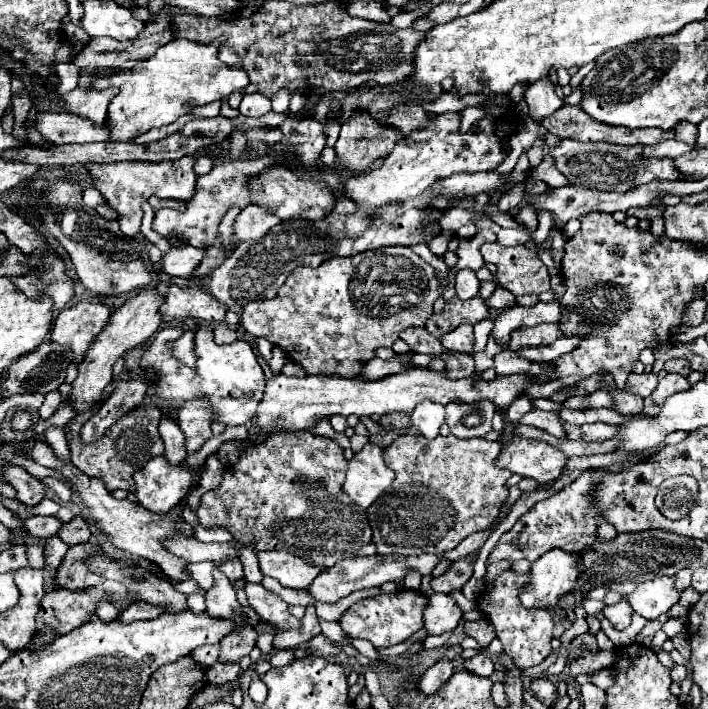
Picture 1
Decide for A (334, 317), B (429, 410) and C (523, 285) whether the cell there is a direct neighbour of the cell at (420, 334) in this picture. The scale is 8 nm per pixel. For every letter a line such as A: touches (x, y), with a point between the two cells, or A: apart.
A: touches (409, 327)
B: apart
C: apart

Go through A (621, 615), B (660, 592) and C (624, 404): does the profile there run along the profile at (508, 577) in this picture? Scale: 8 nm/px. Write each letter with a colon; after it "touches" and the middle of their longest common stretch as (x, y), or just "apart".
A: apart
B: apart
C: apart

